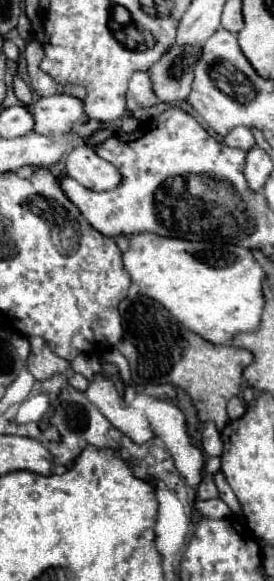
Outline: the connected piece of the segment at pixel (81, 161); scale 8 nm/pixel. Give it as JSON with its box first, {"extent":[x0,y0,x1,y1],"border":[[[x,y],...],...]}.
{"extent":[67,145,121,189],"border":[[[81,145],[67,153],[67,175],[77,179],[83,187],[89,189],[113,189],[121,175],[119,171],[95,155],[93,149]]]}

